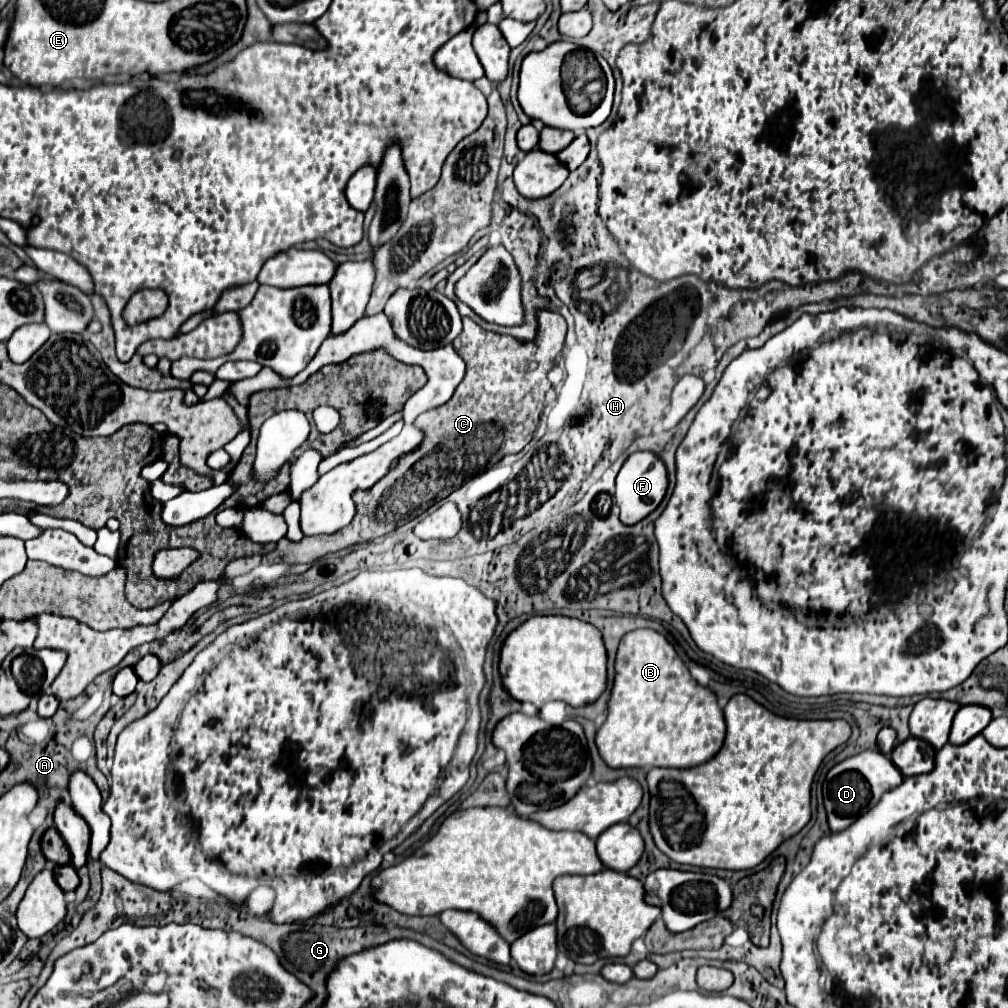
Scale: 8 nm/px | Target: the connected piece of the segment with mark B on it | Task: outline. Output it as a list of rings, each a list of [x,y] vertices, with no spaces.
[[[653,629],[627,633],[617,649],[615,681],[607,701],[607,719],[595,735],[601,759],[613,767],[695,767],[709,761],[723,745],[725,719],[711,689],[701,687],[673,649],[673,645]]]

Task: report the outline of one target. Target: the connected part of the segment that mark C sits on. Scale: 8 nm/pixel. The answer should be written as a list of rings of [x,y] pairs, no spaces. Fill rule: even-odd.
[[[539,311],[537,317],[539,335],[533,343],[519,343],[509,335],[485,333],[477,323],[465,317],[463,331],[453,341],[467,365],[465,379],[445,405],[417,417],[417,427],[425,431],[425,439],[419,449],[401,457],[389,475],[383,477],[373,489],[355,493],[357,513],[347,527],[333,535],[303,537],[299,543],[281,539],[275,549],[277,559],[287,563],[313,563],[327,553],[387,535],[401,523],[421,515],[421,507],[425,513],[433,503],[437,503],[437,493],[441,501],[459,489],[469,475],[479,475],[477,471],[483,473],[505,455],[523,451],[533,439],[543,413],[545,395],[551,389],[547,373],[555,365],[567,333],[567,323],[559,313]]]

